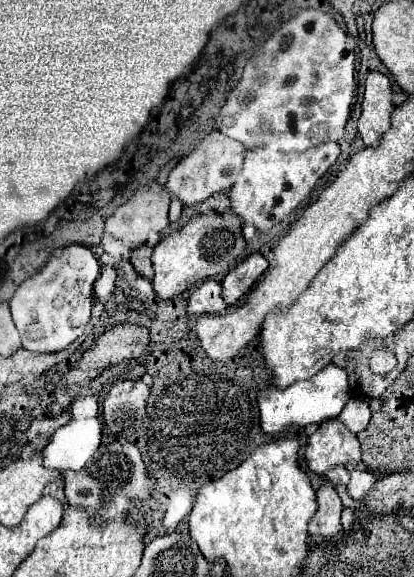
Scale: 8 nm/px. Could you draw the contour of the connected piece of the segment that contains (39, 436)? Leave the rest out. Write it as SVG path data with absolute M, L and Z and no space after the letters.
M67 409L65 413L59 413L57 417L41 417L35 419L27 431L27 439L29 439L29 447L35 451L41 451L53 437L53 433L63 427L65 423L71 421L71 411Z

